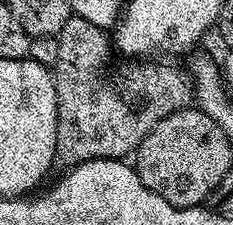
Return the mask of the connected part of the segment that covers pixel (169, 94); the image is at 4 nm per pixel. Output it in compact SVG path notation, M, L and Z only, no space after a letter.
M70 16L62 24L59 34L55 35L56 66L56 157L59 165L71 168L83 162L92 162L95 158L123 159L139 147L140 142L166 116L179 110L187 110L194 102L194 87L191 77L172 66L138 66L130 71L132 81L132 99L123 98L112 86L104 83L104 65L108 62L110 38L105 27L90 24L90 20Z

